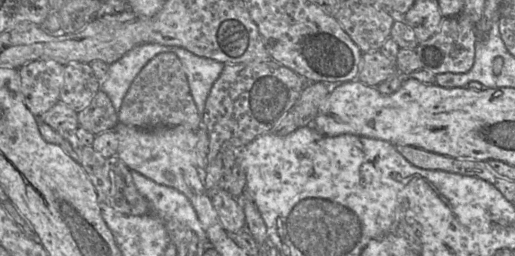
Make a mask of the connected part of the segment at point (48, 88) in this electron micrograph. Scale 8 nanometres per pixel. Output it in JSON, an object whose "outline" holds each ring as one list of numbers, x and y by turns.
{"outline":[[35,60,19,68,24,102,36,117,59,102,63,69,64,66,54,60]]}

